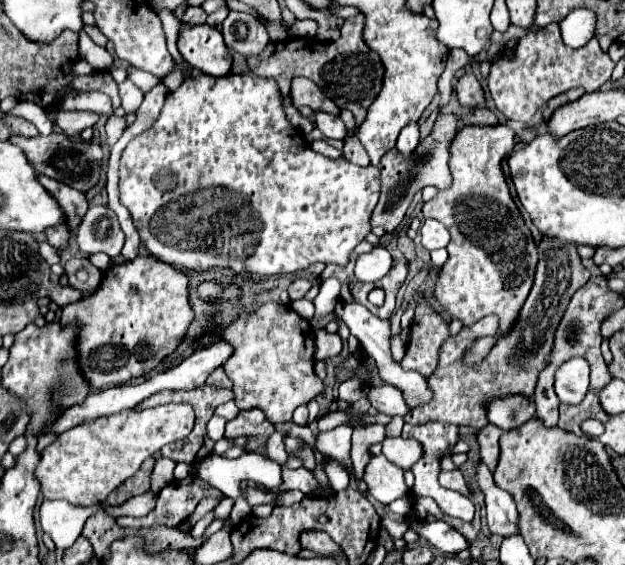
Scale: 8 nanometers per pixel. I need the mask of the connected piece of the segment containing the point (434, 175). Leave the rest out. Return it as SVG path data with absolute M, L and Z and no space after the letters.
M440 114L432 134L420 142L420 146L416 148L414 156L410 160L406 160L400 152L390 150L382 156L380 160L380 172L382 172L382 194L380 200L372 212L372 226L382 226L386 232L394 232L398 228L398 224L402 222L414 194L418 190L422 190L424 186L436 186L438 190L448 190L452 186L452 176L448 170L448 148L450 148L450 140L456 136L458 132L458 120L452 114Z

